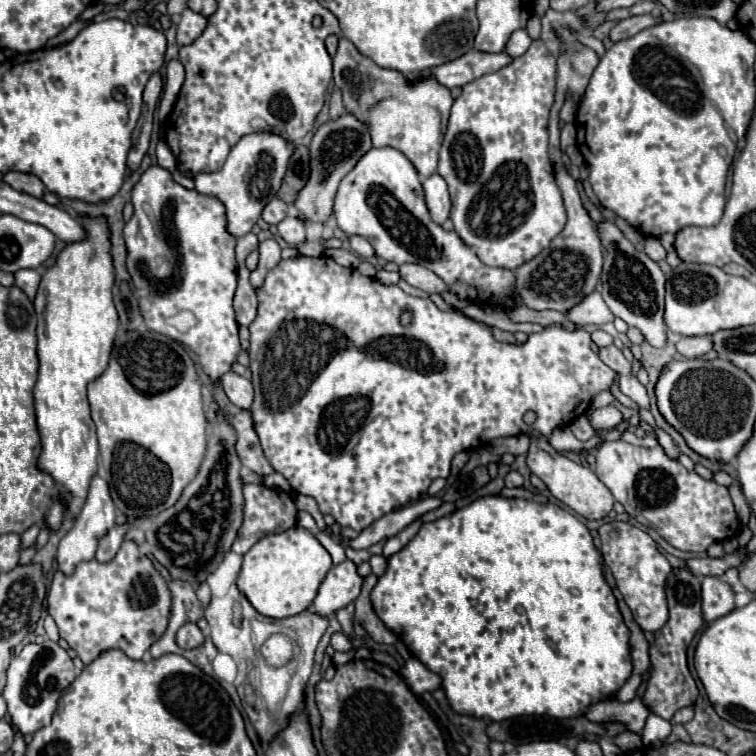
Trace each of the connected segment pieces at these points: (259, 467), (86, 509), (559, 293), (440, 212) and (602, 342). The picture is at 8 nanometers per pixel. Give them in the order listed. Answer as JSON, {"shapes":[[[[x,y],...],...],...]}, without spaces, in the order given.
{"shapes":[[[[247,410],[239,412],[237,416],[233,416],[233,426],[237,430],[237,454],[243,462],[243,466],[261,474],[261,476],[273,474],[273,466],[271,464],[267,466],[267,458],[263,456],[259,438],[253,428],[251,414]]],[[[95,476],[91,480],[91,488],[89,488],[89,496],[87,496],[87,502],[81,510],[81,514],[77,516],[73,528],[67,532],[65,538],[61,538],[59,542],[59,552],[57,552],[57,564],[59,564],[59,570],[65,574],[65,576],[71,576],[77,568],[77,564],[81,562],[87,562],[87,560],[93,560],[95,558],[95,550],[97,550],[97,542],[115,526],[115,506],[113,506],[113,500],[109,496],[109,488],[107,488],[107,482],[101,480],[99,476]]],[[[563,166],[557,170],[555,178],[563,194],[567,224],[561,230],[561,234],[555,240],[551,240],[549,250],[543,250],[533,260],[525,262],[515,270],[515,286],[509,298],[511,304],[527,306],[531,310],[557,310],[565,314],[595,290],[601,276],[603,250],[601,250],[595,224],[591,222],[587,210],[581,204],[575,178],[569,176],[569,172]]],[[[439,174],[423,178],[423,192],[425,192],[425,204],[429,208],[431,218],[437,224],[443,224],[449,218],[449,210],[451,210],[451,200],[449,200],[445,180]]],[[[603,330],[591,332],[591,340],[593,340],[593,344],[597,344],[597,348],[605,348],[605,346],[613,344],[613,336],[607,334],[607,332],[603,332]]]]}

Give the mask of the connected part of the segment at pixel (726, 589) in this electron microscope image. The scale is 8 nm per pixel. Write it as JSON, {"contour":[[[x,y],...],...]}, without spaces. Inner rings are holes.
{"contour":[[[713,576],[703,578],[701,598],[703,598],[705,622],[713,622],[713,620],[725,616],[727,612],[731,612],[735,608],[731,586],[727,582],[721,582],[719,578],[713,578]]]}

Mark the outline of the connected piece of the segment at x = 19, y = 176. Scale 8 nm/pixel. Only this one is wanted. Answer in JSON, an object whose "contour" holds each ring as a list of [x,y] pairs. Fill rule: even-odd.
{"contour":[[[7,172],[7,174],[5,174],[5,182],[7,182],[13,190],[25,192],[25,194],[35,196],[35,198],[43,198],[43,194],[45,194],[45,184],[43,184],[37,176],[33,176],[33,174]]]}

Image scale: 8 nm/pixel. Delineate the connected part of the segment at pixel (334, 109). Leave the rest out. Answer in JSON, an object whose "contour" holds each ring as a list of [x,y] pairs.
{"contour":[[[335,88],[335,90],[333,90],[333,94],[331,94],[329,112],[331,112],[331,118],[333,118],[333,120],[335,120],[335,118],[339,118],[339,116],[345,112],[345,108],[343,108],[343,96],[341,96],[339,88]]]}

